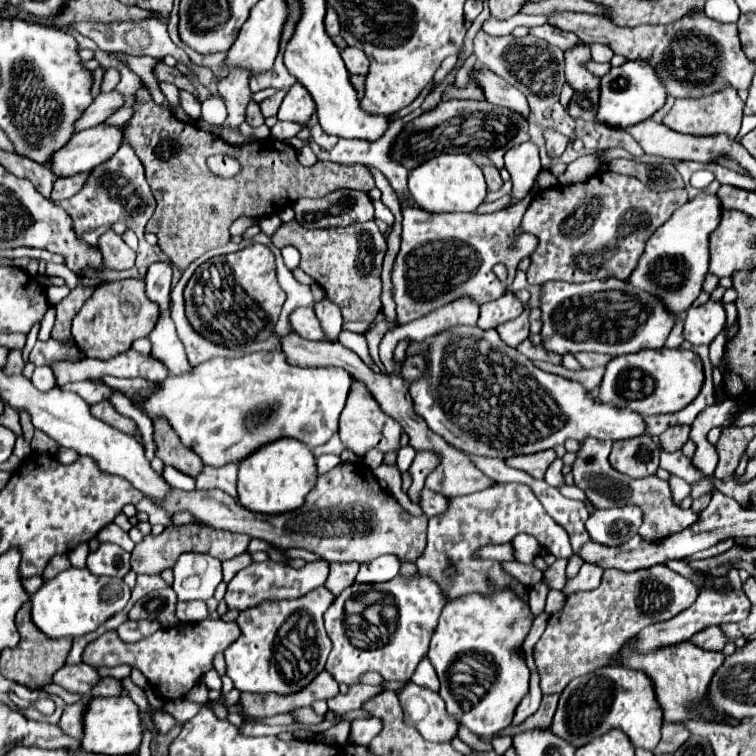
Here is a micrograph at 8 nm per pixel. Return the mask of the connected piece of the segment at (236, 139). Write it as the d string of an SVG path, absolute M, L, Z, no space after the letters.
M232 69L230 75L218 85L228 107L228 119L222 125L222 139L232 145L242 145L246 141L246 137L238 133L238 127L244 123L244 109L252 95L248 89L248 75L250 73L246 73L246 69Z

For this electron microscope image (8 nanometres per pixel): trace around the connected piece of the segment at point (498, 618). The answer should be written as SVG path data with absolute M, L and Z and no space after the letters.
M496 591L490 597L466 595L442 609L428 657L442 683L440 695L446 711L478 737L492 737L508 727L518 703L528 693L530 671L520 659L518 647L530 627L530 607L514 591Z

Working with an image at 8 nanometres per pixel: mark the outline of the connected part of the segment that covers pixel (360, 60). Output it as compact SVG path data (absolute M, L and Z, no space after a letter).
M346 47L342 49L342 59L346 63L348 73L356 73L356 75L366 75L368 73L368 57L364 55L362 49L358 47Z

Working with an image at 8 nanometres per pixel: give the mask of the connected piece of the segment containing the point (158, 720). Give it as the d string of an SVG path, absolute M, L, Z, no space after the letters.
M162 709L154 713L154 723L156 723L156 727L158 727L158 731L160 731L160 733L166 733L166 731L170 731L170 729L176 725L174 717L170 717L170 715L168 715L168 713L164 713Z

